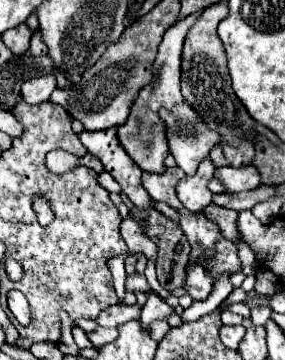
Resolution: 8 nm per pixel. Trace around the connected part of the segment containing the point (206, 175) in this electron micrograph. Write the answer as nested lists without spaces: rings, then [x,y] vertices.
[[[206,157],[196,175],[194,177],[184,177],[178,187],[176,187],[176,193],[178,193],[178,199],[182,201],[182,205],[190,211],[202,211],[206,205],[210,205],[212,201],[212,191],[208,189],[208,181],[212,181],[214,177],[214,171],[216,171],[216,165],[212,163],[210,157]]]

